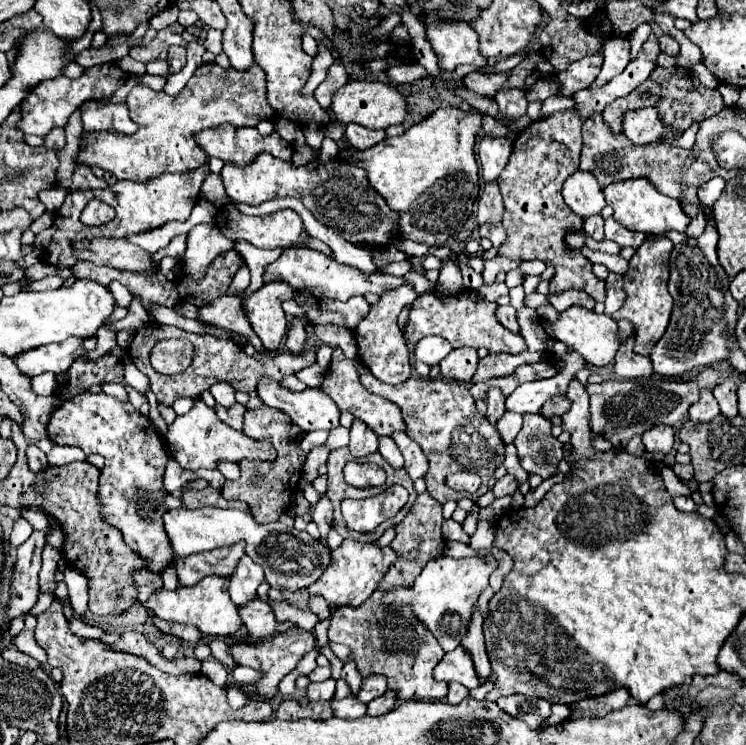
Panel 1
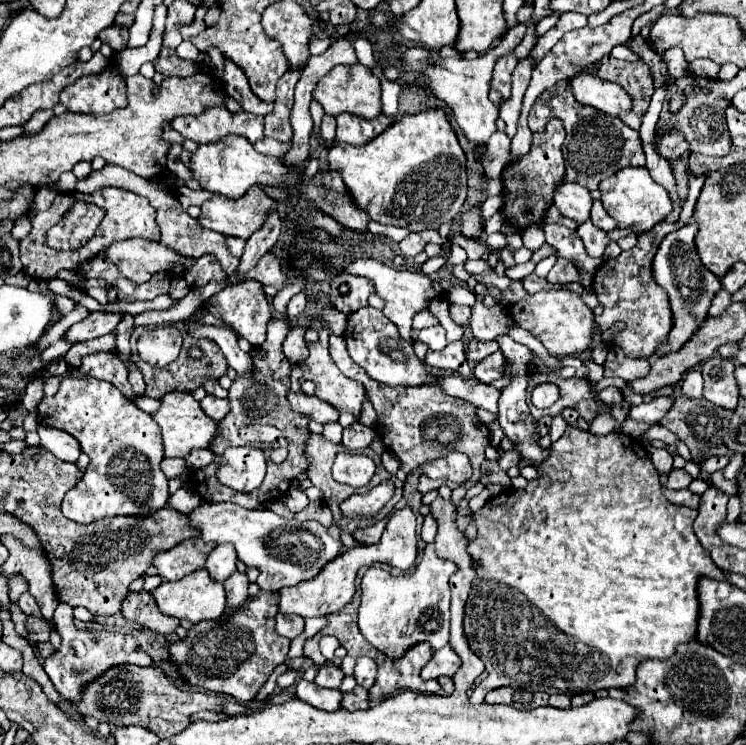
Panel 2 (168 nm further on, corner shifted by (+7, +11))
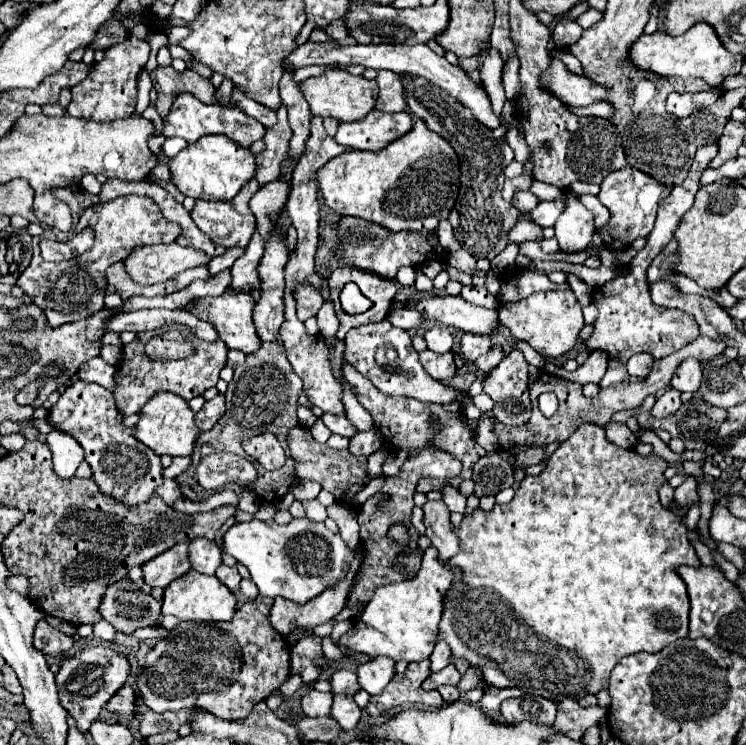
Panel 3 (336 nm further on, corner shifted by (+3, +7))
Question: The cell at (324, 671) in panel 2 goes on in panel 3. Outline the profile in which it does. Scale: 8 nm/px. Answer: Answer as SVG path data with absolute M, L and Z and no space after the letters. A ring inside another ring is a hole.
M337 670L333 676L331 676L331 692L333 694L355 694L359 690L359 684L357 684L357 674L351 672L351 670Z

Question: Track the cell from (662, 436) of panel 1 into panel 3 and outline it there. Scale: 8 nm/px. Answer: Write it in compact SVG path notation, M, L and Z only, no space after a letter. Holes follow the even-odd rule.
M665 390L657 398L655 406L651 408L651 416L653 418L669 418L671 414L675 414L679 410L679 406L681 406L679 396L681 396L681 392L677 392L677 390Z

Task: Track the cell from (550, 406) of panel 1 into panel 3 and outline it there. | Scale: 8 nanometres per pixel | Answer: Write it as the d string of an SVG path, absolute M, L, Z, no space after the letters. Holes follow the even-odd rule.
M697 336L691 344L687 344L685 348L681 348L681 352L673 352L673 354L661 358L661 360L655 360L651 374L643 382L635 382L635 384L629 384L629 382L613 384L609 388L601 388L601 392L595 398L585 398L583 392L581 392L581 384L577 384L577 382L567 382L567 380L561 380L557 376L551 376L551 374L547 374L543 370L535 372L535 368L531 368L531 372L529 372L529 382L531 382L529 384L529 390L531 390L531 396L533 396L533 414L531 414L529 422L523 428L507 428L503 424L497 424L499 448L503 448L503 450L507 450L511 454L519 454L521 450L525 450L529 446L545 446L545 444L551 444L551 442L563 442L581 424L587 424L587 422L597 424L597 426L605 426L615 412L635 408L649 394L657 394L657 392L663 392L665 388L669 388L671 378L673 378L673 372L679 368L679 364L683 360L695 358L697 362L707 362L707 360L723 354L725 348L727 348L727 344L723 340L713 340L709 336ZM541 392L553 392L559 398L559 408L557 408L557 412L551 418L543 418L543 414L537 408L537 396Z

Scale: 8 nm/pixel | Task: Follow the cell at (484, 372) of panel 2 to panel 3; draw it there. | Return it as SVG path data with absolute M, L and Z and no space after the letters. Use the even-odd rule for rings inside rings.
M493 348L489 354L477 358L477 360L475 360L475 366L477 366L483 374L489 374L489 372L503 360L503 356L505 356L505 354L503 354L501 348Z

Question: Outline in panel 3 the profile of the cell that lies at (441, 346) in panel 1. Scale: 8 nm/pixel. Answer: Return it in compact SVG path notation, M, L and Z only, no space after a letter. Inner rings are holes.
M431 328L425 332L425 342L427 342L427 348L433 350L433 352L451 352L451 346L453 346L453 336L447 328Z

